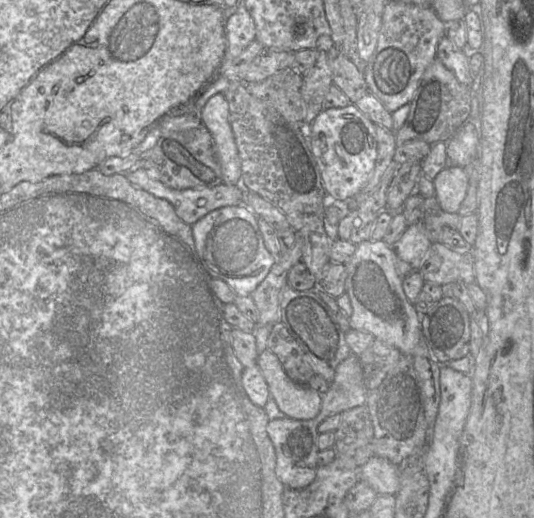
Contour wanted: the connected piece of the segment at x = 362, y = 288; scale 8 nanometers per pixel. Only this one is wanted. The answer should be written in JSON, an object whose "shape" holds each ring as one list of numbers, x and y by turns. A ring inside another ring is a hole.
{"shape":[[382,240,363,242,345,266,345,294,349,297,352,313,349,330,370,333,377,341,398,349,404,356,426,355,420,344,419,319,421,314,406,297,402,279,396,270,398,257,393,247]]}

